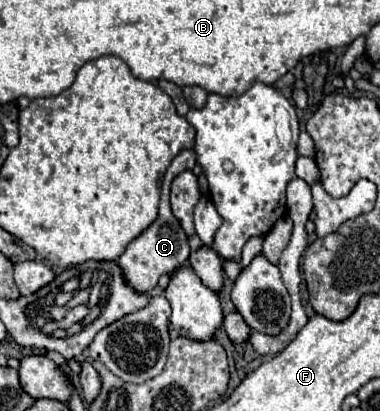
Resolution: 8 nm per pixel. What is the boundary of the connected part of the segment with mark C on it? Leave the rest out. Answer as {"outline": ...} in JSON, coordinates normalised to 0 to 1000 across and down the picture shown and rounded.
{"outline":[[[479,365],[458,389],[453,399],[442,404],[437,414],[437,428],[432,428],[432,443],[426,443],[426,482],[421,482],[421,501],[416,501],[416,530],[395,545],[395,555],[384,555],[358,584],[347,584],[337,594],[337,603],[326,608],[326,618],[316,623],[311,642],[326,662],[326,676],[332,686],[363,706],[363,710],[389,710],[400,706],[411,691],[416,691],[416,676],[426,667],[453,667],[463,662],[468,652],[479,652],[500,623],[500,599],[495,599],[495,579],[474,550],[474,540],[458,530],[453,511],[447,511],[447,491],[442,491],[442,472],[447,472],[447,443],[463,423],[484,418],[484,414],[500,414],[511,409],[516,399],[516,375],[505,365]]]}

